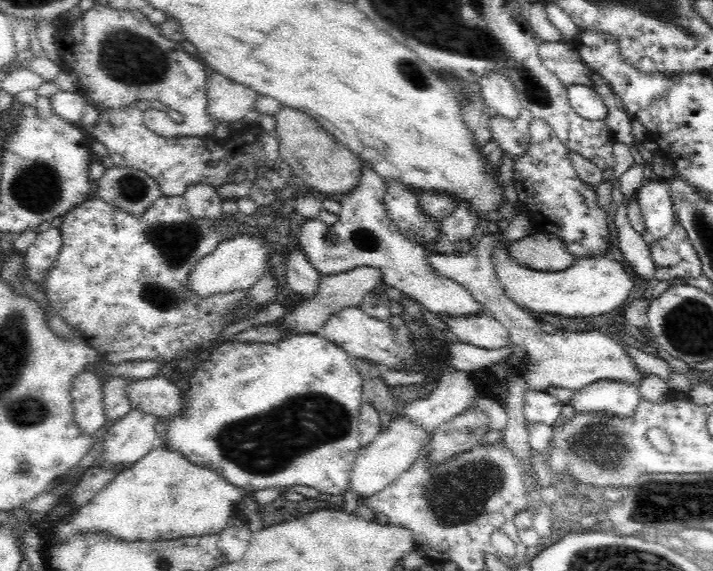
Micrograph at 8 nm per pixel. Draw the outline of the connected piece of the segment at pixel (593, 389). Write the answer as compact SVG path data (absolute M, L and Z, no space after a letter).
M612 379L592 382L575 391L570 405L582 413L606 413L629 417L638 408L641 394L636 385Z

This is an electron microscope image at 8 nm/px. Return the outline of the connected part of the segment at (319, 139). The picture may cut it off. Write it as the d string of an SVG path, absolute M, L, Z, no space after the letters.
M283 107L275 116L279 152L294 174L295 179L326 194L348 194L358 186L362 176L362 162L348 147L338 143L308 114L290 107Z

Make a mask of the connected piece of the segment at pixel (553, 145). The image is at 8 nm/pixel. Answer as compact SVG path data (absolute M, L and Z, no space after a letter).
M536 119L530 126L530 146L526 154L522 154L514 162L513 183L518 200L534 224L535 232L557 234L566 244L570 254L583 259L586 257L605 256L610 250L610 233L608 216L604 207L596 203L596 188L586 185L578 178L574 163L570 161L570 151L557 137L557 133L544 120Z

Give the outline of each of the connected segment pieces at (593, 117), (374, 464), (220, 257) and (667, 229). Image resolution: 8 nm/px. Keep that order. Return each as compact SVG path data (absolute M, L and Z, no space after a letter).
M573 84L566 88L570 105L579 116L590 121L605 121L608 108L594 89L586 84Z
M399 415L368 446L358 451L348 490L356 492L360 497L372 496L384 490L418 460L422 448L427 448L431 435L416 421Z
M252 234L228 236L212 254L200 258L188 276L188 293L198 297L209 297L216 293L246 291L254 286L264 274L266 258L268 258L268 243Z
M650 181L637 190L638 206L646 233L654 241L666 238L674 228L675 212L666 181Z

